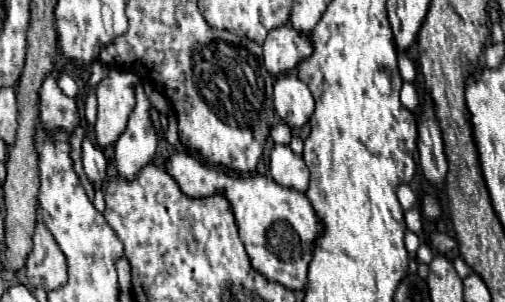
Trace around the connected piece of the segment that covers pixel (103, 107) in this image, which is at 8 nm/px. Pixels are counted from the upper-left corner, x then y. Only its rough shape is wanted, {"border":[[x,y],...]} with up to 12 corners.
{"border":[[110,69],[98,85],[94,143],[118,141],[134,111],[130,69]]}

